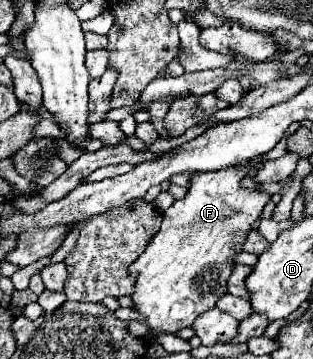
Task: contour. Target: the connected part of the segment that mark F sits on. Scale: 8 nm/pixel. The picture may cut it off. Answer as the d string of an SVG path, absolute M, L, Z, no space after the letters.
M245 164L243 168L193 174L185 198L175 200L163 212L161 230L129 266L129 272L135 274L131 308L145 316L151 330L169 330L173 334L187 328L227 292L227 278L233 270L231 258L239 252L247 232L261 218L261 210L269 202L269 196L259 192L259 184L255 188L243 188L239 184L245 174L257 174L257 168L259 164L255 168Z

